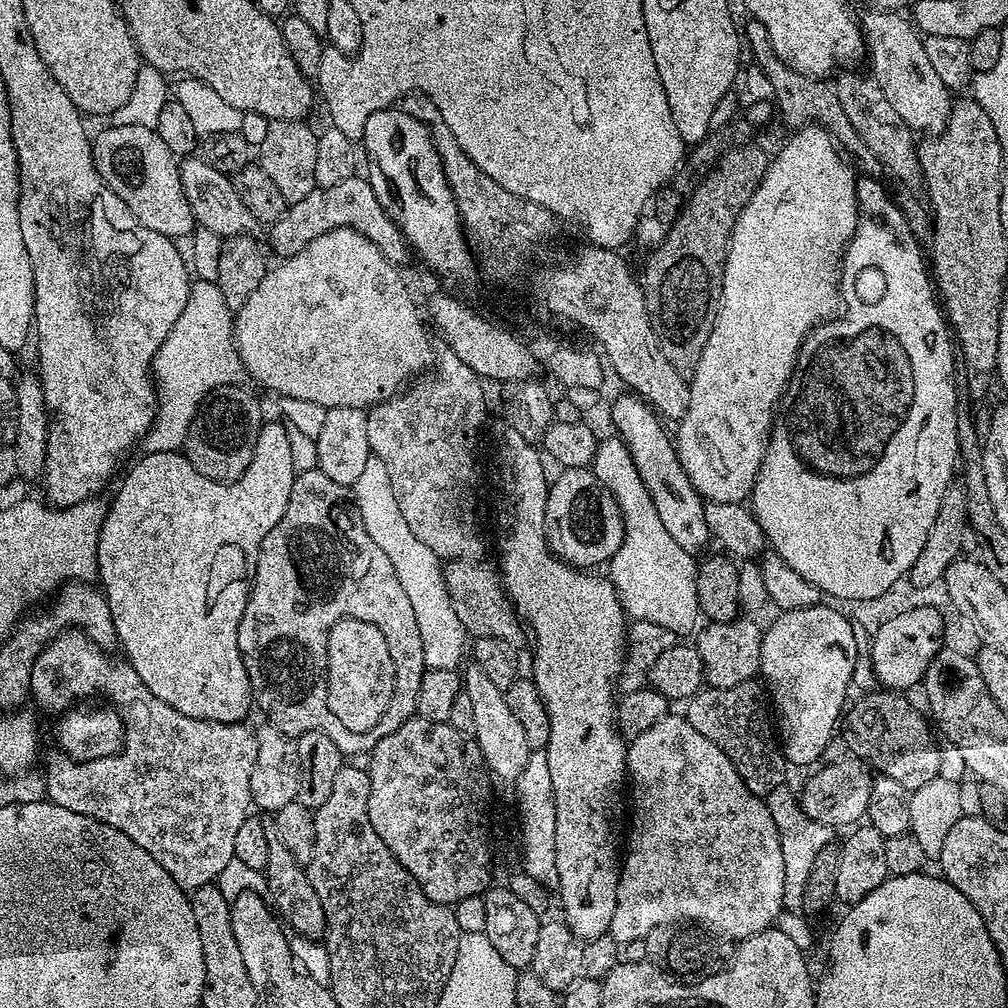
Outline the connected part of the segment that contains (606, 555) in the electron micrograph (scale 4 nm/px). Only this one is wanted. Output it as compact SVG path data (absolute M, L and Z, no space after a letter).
M569 468L551 481L544 510L544 538L557 560L563 560L581 570L595 569L595 564L607 565L624 537L624 519L613 496L605 495L600 505L600 481L588 468Z

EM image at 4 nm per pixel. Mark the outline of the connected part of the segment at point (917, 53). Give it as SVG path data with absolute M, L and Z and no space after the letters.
M868 10L865 11L865 13L864 20L862 16L862 32L866 37L866 56L868 52L869 58L872 59L872 72L870 71L870 76L871 79L878 82L878 86L882 90L882 94L886 94L886 102L890 102L890 106L894 106L894 111L898 113L898 118L902 118L902 122L906 122L906 126L911 128L913 133L920 134L920 132L928 132L924 134L939 134L943 132L944 128L948 124L948 115L952 113L953 101L951 99L948 100L948 96L950 96L950 89L944 85L942 78L938 78L937 72L931 68L930 61L926 58L926 50L924 49L924 41L921 33L914 27L913 21L909 19L909 17L907 20L907 18L904 17L904 14L901 14L899 11Z

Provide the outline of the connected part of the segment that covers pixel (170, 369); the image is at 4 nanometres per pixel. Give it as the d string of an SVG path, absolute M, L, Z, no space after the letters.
M197 279L189 287L186 306L182 314L178 314L174 330L166 334L166 342L162 342L156 352L156 359L152 362L152 379L158 403L156 417L142 441L144 452L179 444L196 401L203 402L218 386L245 383L244 363L240 361L234 341L234 312L216 281Z

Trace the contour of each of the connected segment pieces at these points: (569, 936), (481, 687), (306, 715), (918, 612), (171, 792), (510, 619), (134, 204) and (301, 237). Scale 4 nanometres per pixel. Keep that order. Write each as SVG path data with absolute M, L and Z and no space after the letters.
M559 919L541 923L538 942L534 945L534 958L530 972L536 975L555 994L563 993L583 980L603 981L610 969L618 963L618 946L612 937L599 936L597 940L580 940Z
M474 662L469 663L462 674L462 688L473 708L474 730L472 739L479 746L485 768L497 779L514 782L522 772L522 766L529 760L531 748L526 740L522 725L513 717L506 705L503 689L495 686Z
M311 466L305 472L301 471L290 490L290 502L286 506L286 514L282 514L278 526L274 526L274 530L270 530L270 534L266 534L266 538L262 542L256 563L256 575L252 582L252 593L248 596L246 610L242 614L242 622L238 626L238 650L242 654L246 674L254 677L252 685L254 704L257 709L260 707L264 711L263 719L267 723L273 724L284 736L295 738L307 732L321 732L334 738L334 746L338 746L340 751L345 754L351 754L351 752L371 753L372 747L382 738L386 738L386 734L380 734L380 727L376 725L373 729L366 730L365 733L351 733L350 730L340 726L327 705L327 640L331 627L340 619L362 619L363 622L374 623L382 622L382 616L386 614L386 622L388 622L388 610L394 612L394 640L388 643L390 650L400 648L400 652L406 650L406 652L418 654L418 650L422 650L422 638L418 634L418 622L414 618L414 608L410 606L410 598L406 598L406 590L402 590L402 582L398 582L398 574L394 574L394 566L390 566L390 558L386 558L386 554L382 554L382 550L378 550L376 543L364 535L360 521L354 515L354 508L350 503L349 489L333 482L316 466Z
M908 608L905 612L900 612L897 616L892 616L889 620L884 620L877 626L876 632L871 633L870 647L866 653L867 659L870 661L872 675L877 685L883 686L888 690L908 690L904 688L912 688L921 683L924 672L930 666L930 662L936 653L941 651L942 644L940 639L944 636L944 616L936 608Z
M64 630L61 631L59 636L52 637L45 648L39 649L31 661L28 674L30 696L33 701L37 700L42 707L64 708L71 700L80 700L83 696L90 695L92 688L97 688L114 707L124 708L124 749L117 756L115 753L109 754L106 758L81 760L79 762L63 754L50 757L48 760L48 772L43 773L44 790L47 799L58 806L66 806L66 810L74 810L74 814L86 814L90 818L101 820L118 830L122 830L122 834L126 834L131 840L138 842L138 846L142 846L142 850L146 850L146 854L150 854L150 858L154 858L154 862L158 862L158 866L162 866L162 870L166 870L166 874L170 874L170 878L174 878L174 882L179 888L195 890L219 881L220 876L226 870L226 866L234 859L234 837L237 836L242 822L249 819L250 812L248 812L248 808L253 807L252 795L250 794L250 770L254 770L254 758L258 758L256 733L251 727L248 729L247 723L244 722L223 724L222 722L210 722L209 720L190 718L186 714L178 714L178 710L174 710L174 706L162 702L162 698L154 698L154 694L150 694L150 690L146 690L142 678L138 678L138 674L128 665L127 660L123 658L111 660L108 656L111 655L105 649L98 647L83 632Z
M449 560L443 565L444 586L450 596L450 606L454 606L454 614L458 614L458 622L462 622L469 637L493 636L513 646L519 645L522 622L504 591L499 575L482 565L471 560Z
M117 122L105 132L95 133L92 140L92 157L98 174L106 186L138 218L142 226L154 230L163 236L173 238L191 237L194 232L194 221L183 193L180 164L177 157L167 149L155 128Z
M360 174L346 178L340 185L316 187L310 194L306 194L306 198L288 204L267 232L277 257L287 258L303 252L306 246L316 244L322 234L335 228L352 228L358 234L370 238L370 242L374 242L378 250L382 250L384 257L393 262L400 262L404 252L406 253L406 241L400 233L400 228L386 214L386 210L382 210L374 190Z

